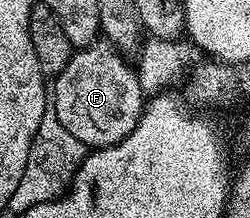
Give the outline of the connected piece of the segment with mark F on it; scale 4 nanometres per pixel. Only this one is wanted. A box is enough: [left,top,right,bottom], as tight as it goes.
[50,40,146,148]

